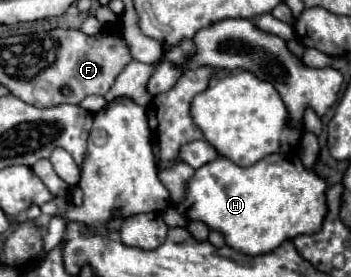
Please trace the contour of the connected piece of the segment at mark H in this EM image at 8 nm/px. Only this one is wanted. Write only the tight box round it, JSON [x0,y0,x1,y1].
[172,154,326,256]

